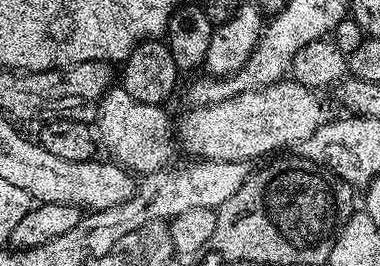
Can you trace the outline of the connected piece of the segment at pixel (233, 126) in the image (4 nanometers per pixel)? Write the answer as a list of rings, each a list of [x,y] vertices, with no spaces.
[[[275,81],[273,85],[251,89],[213,105],[189,108],[189,113],[182,114],[180,121],[178,117],[174,133],[179,148],[183,152],[185,149],[189,158],[222,163],[252,163],[255,157],[267,158],[291,150],[288,149],[291,145],[303,146],[304,141],[329,120],[330,113],[324,110],[320,97],[317,90],[308,89],[297,81]]]

